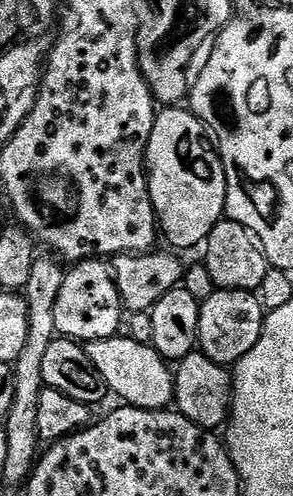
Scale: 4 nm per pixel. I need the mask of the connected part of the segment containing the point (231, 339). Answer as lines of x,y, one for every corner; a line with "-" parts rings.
215,289
212,296
201,299
198,308
198,345
201,353
227,368
233,367
260,340
264,321
264,309
257,293
248,290

